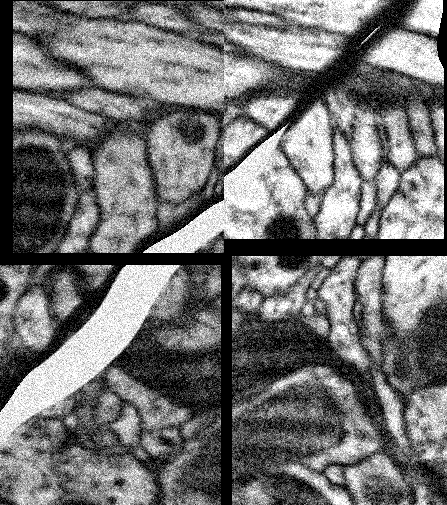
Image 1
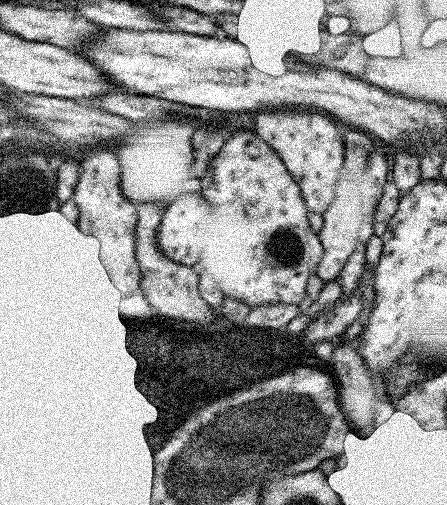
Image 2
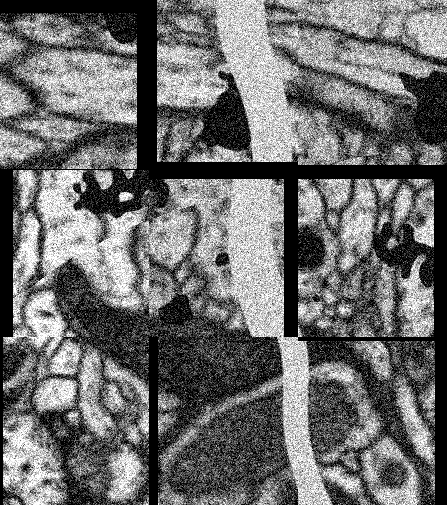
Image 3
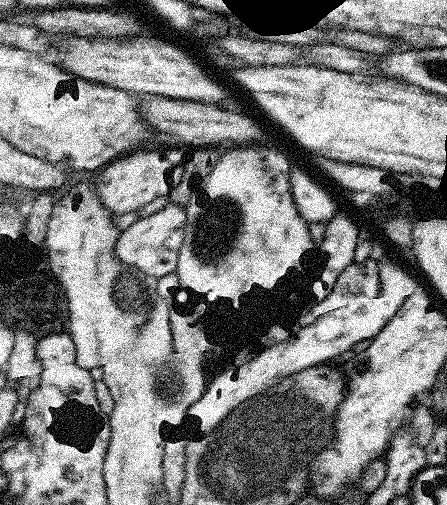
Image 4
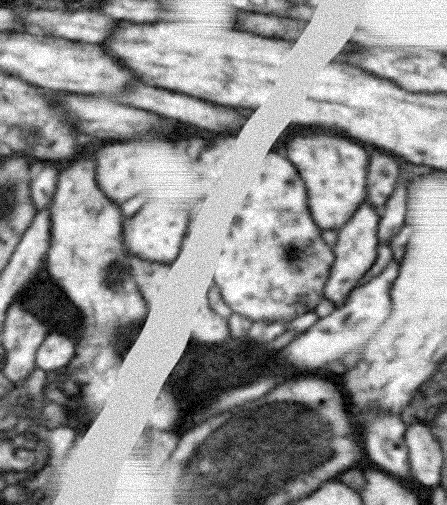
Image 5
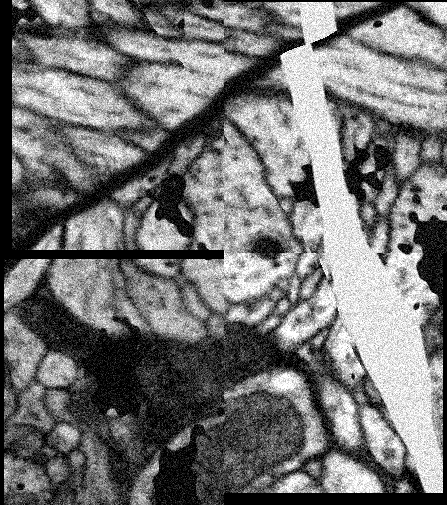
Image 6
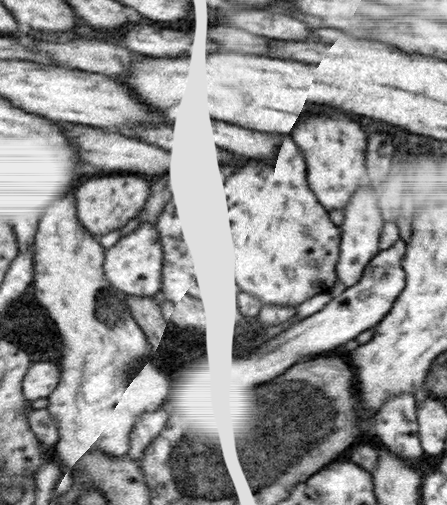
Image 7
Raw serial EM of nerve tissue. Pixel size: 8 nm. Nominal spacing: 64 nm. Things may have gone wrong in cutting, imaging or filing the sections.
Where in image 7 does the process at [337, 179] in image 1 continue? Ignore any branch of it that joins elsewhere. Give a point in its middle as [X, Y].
[363, 223]

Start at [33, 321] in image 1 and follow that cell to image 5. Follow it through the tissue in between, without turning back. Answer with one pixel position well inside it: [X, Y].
[23, 334]

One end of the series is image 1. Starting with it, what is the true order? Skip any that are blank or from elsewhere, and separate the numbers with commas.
1, 3, 2, 6, 5, 7, 4

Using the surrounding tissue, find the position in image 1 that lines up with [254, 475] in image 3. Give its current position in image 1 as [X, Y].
[256, 477]

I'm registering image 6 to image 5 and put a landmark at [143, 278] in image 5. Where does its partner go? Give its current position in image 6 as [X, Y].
[147, 298]

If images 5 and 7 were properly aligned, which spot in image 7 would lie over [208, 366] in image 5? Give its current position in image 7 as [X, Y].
[191, 345]

